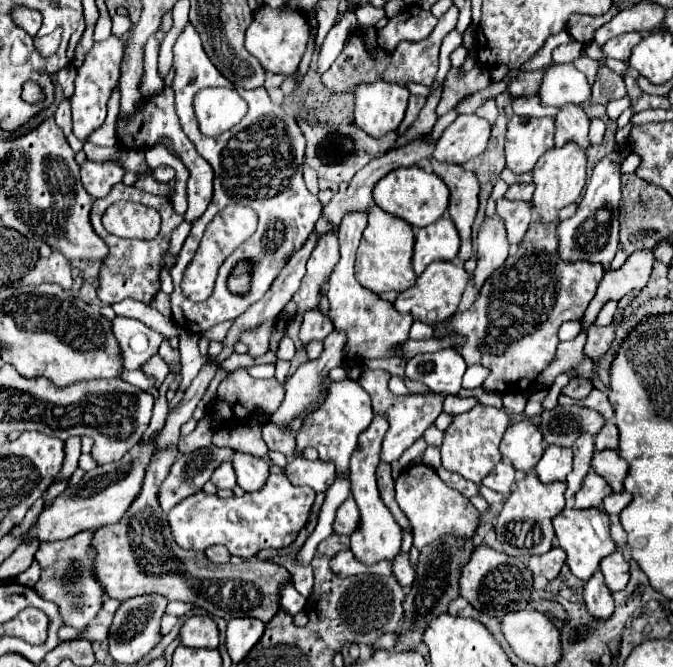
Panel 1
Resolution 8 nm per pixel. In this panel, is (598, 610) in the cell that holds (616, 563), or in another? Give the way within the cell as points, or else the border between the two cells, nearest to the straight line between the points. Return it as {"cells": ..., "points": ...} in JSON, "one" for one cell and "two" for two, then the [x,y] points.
{"cells":"two","points":[[599,570],[604,574],[605,582],[607,583],[608,589],[610,589],[610,591],[613,594]]}

